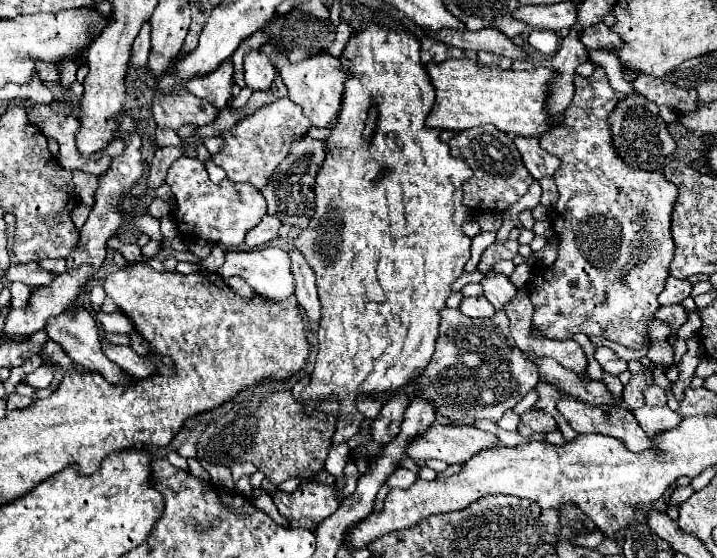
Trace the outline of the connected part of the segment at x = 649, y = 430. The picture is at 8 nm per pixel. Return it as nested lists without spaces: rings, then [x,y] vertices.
[[[643,406],[635,410],[635,418],[647,436],[657,436],[661,432],[667,432],[681,422],[681,416],[675,414],[669,406],[661,406],[661,408]]]

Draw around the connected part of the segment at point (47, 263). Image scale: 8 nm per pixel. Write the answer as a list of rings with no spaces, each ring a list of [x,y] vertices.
[[[59,258],[59,260],[41,260],[39,262],[43,268],[49,268],[49,272],[55,272],[55,274],[63,274],[67,270],[67,260]]]

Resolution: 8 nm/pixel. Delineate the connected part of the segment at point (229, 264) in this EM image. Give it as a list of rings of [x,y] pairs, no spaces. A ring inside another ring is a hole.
[[[269,246],[269,248],[253,250],[253,252],[227,250],[225,262],[217,272],[223,278],[241,276],[257,294],[271,298],[271,300],[285,300],[293,294],[293,274],[291,274],[291,268],[289,268],[289,256],[287,256],[285,250],[281,250],[277,246]]]

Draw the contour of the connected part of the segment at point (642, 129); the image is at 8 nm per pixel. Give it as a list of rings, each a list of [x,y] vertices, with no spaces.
[[[627,96],[619,106],[609,114],[609,128],[611,128],[611,140],[615,152],[623,158],[623,162],[631,168],[639,170],[661,170],[665,160],[673,154],[675,150],[675,140],[667,130],[667,124],[659,116],[657,104],[651,104],[645,96]]]

